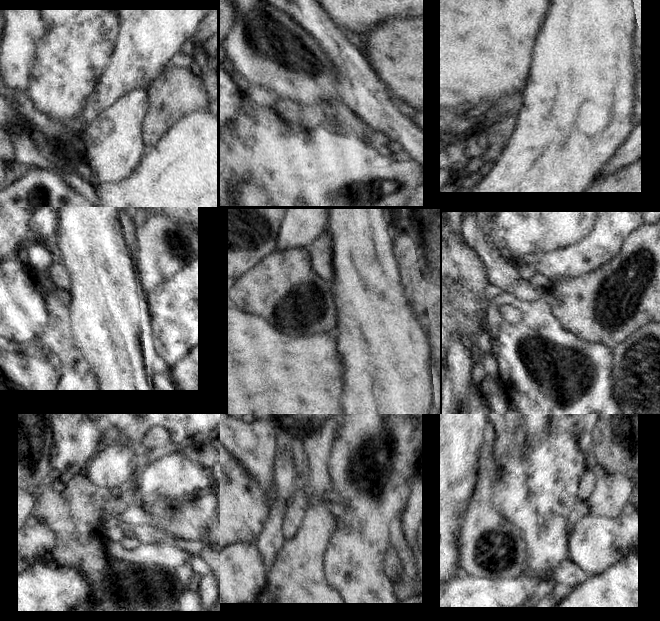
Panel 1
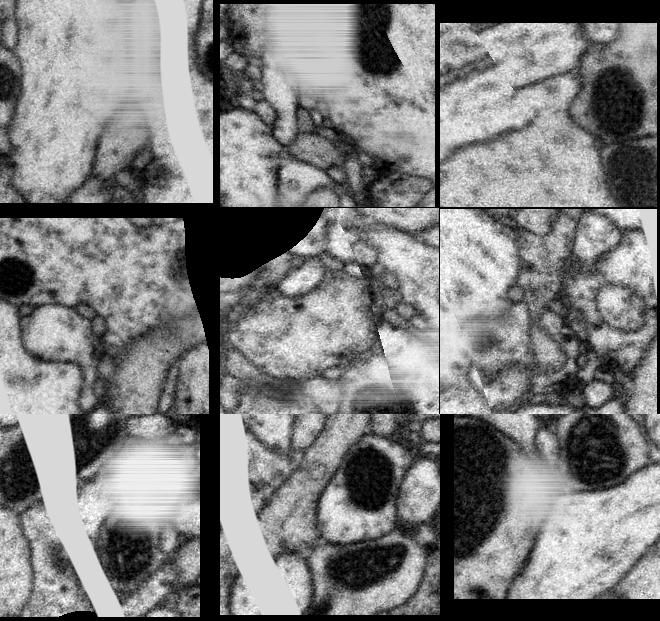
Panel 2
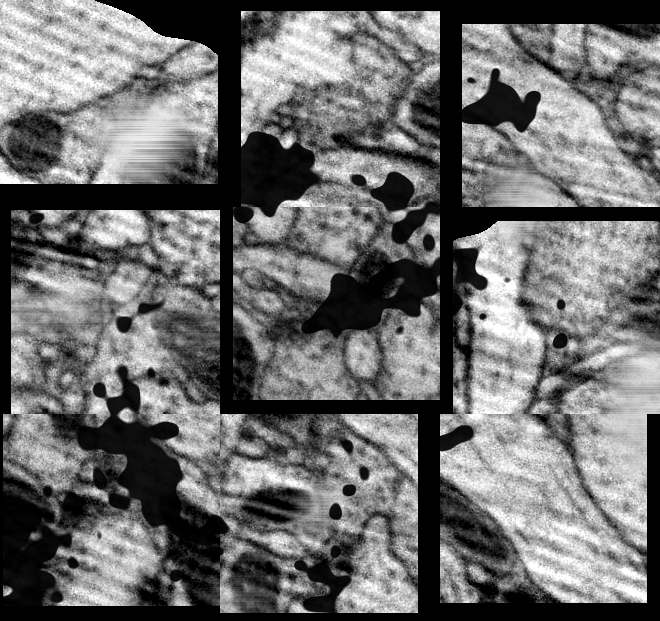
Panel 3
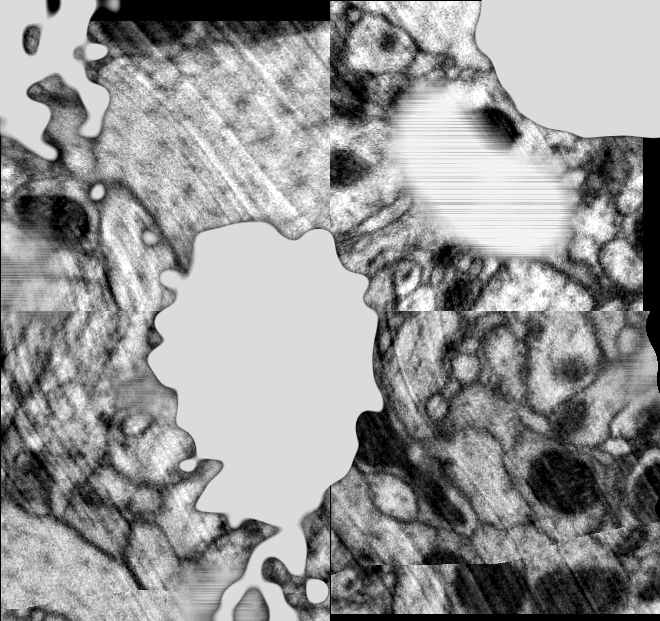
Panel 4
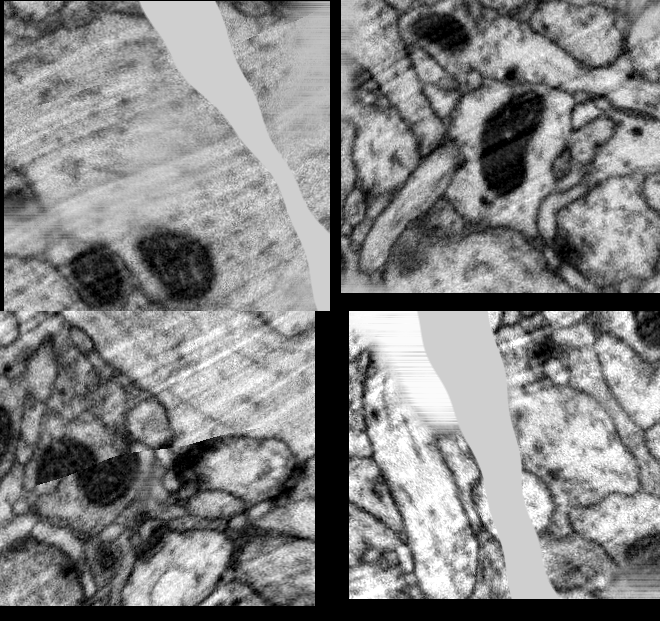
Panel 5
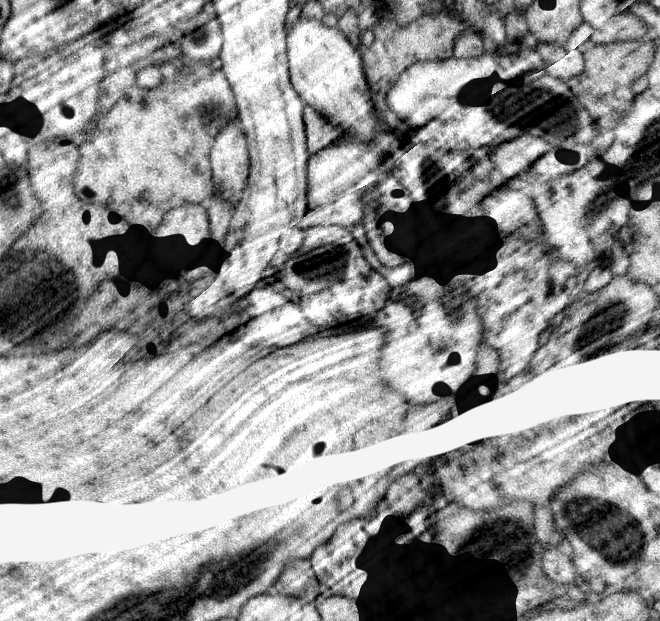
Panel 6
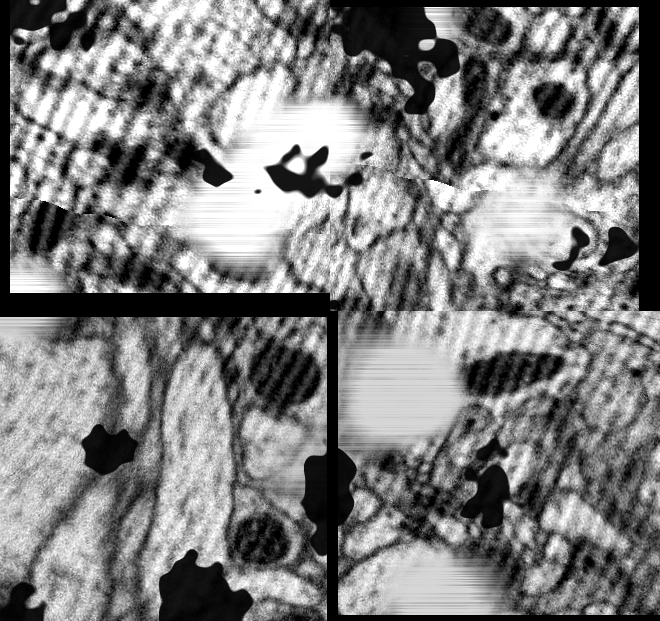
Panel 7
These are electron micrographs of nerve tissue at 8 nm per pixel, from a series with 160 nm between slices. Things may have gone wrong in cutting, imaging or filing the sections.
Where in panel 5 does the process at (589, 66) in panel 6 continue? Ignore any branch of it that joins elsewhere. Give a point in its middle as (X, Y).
(367, 29)

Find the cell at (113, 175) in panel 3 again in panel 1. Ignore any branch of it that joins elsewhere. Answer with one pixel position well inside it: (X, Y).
(306, 216)

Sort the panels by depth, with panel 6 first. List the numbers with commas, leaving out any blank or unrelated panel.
6, 5, 4, 2, 7, 1, 3

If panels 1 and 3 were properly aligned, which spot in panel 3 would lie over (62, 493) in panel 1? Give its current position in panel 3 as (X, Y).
(105, 306)

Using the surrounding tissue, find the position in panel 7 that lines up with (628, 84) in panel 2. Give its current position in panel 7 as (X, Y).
(410, 278)

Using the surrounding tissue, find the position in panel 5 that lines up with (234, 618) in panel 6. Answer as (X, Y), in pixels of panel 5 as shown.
(75, 244)

